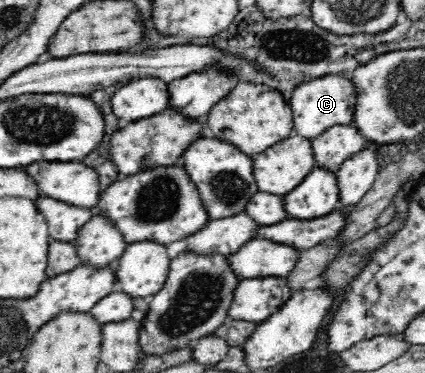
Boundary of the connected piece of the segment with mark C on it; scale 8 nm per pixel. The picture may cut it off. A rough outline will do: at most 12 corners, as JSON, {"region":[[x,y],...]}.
{"region":[[325,74],[289,98],[294,134],[352,124],[354,80]]}

